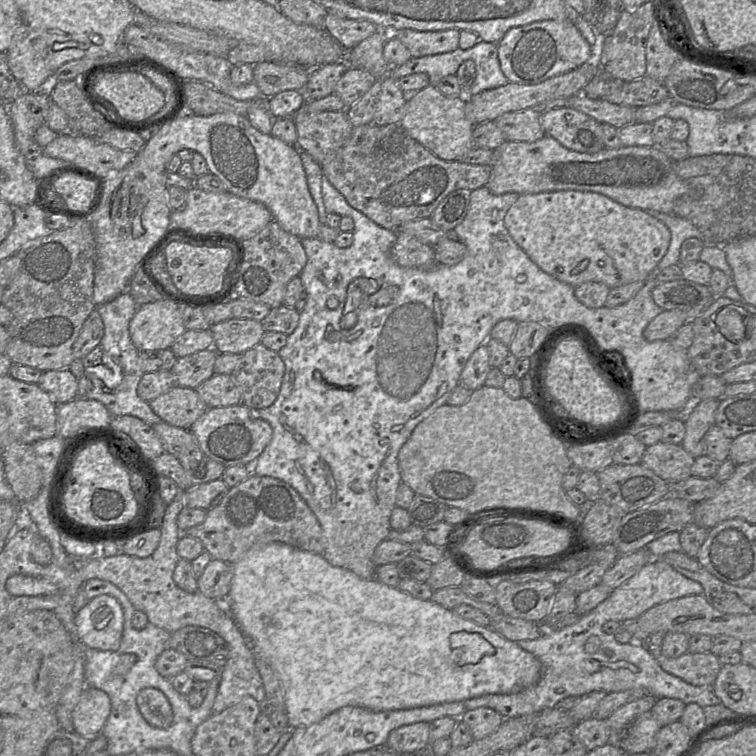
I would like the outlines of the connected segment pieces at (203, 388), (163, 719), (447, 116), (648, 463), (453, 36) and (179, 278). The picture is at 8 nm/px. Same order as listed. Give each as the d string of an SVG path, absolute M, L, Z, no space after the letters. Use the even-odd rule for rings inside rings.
M214 373L195 390L208 408L242 404L241 388L229 374Z
M144 688L137 696L137 705L148 723L157 728L168 728L173 722L173 711L167 697L155 688Z
M429 85L405 106L405 114L400 121L402 129L435 156L446 161L460 160L464 154L475 148L472 132L475 124L466 116L466 96L448 97L435 85Z
M659 441L646 447L641 463L669 485L691 476L695 458L682 444Z
M402 29L393 32L413 58L452 52L459 47L459 30L416 31Z
M173 241L164 250L165 265L173 285L186 294L210 294L221 289L224 272L231 256L226 246L199 247Z

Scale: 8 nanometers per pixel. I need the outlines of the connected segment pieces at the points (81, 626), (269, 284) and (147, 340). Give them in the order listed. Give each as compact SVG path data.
M110 595L96 596L75 615L76 638L80 645L100 651L119 648L123 625L121 604Z
M272 220L256 235L245 239L244 247L245 259L238 275L235 295L266 304L270 308L283 305L286 285L299 276L307 262L301 239Z
M163 298L139 305L129 323L129 335L139 351L170 348L186 330L182 306Z

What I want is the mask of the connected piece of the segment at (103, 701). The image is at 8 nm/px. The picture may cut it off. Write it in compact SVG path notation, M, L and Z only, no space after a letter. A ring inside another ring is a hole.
M86 687L73 710L74 732L84 738L99 736L110 711L109 696L96 688Z

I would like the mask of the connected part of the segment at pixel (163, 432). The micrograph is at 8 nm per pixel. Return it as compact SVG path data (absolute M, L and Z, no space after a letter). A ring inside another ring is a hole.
M161 422L152 426L165 452L175 456L182 465L190 485L221 479L226 467L209 458L200 448L190 430Z

